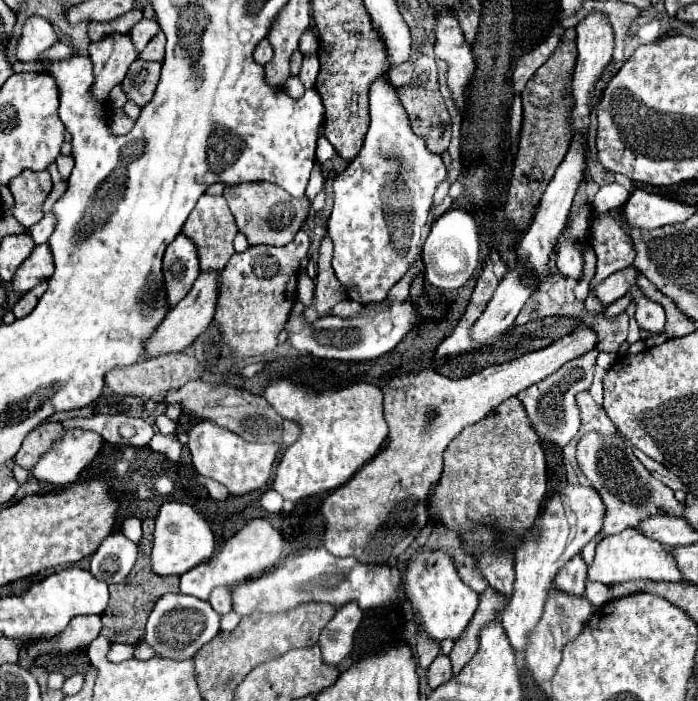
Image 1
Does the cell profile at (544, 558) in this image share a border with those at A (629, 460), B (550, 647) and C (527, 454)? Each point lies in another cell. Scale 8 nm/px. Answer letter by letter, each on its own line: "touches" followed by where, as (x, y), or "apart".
A: touches (602, 523)
B: touches (539, 618)
C: touches (534, 521)

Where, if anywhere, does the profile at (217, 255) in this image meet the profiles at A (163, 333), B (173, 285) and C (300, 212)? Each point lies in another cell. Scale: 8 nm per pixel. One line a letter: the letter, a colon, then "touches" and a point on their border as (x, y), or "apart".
A: touches (210, 270)
B: touches (194, 246)
C: touches (231, 212)

